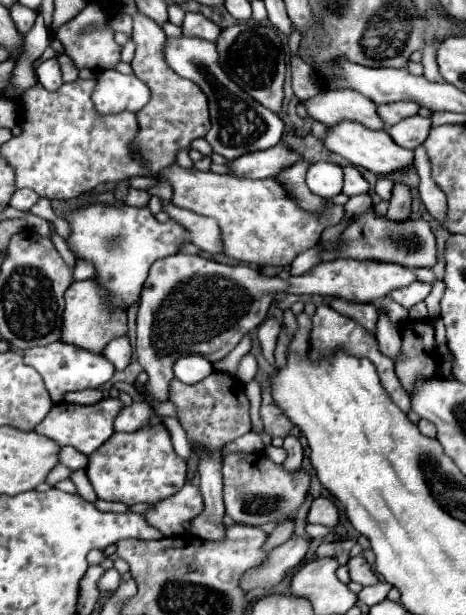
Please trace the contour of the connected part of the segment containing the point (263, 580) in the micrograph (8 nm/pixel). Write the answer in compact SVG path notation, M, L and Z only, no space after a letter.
M294 534L288 542L284 542L282 546L274 548L268 554L268 560L262 564L262 568L246 572L246 576L242 578L242 588L246 592L272 588L282 580L282 576L288 570L296 568L304 560L308 548L310 548L310 540Z

